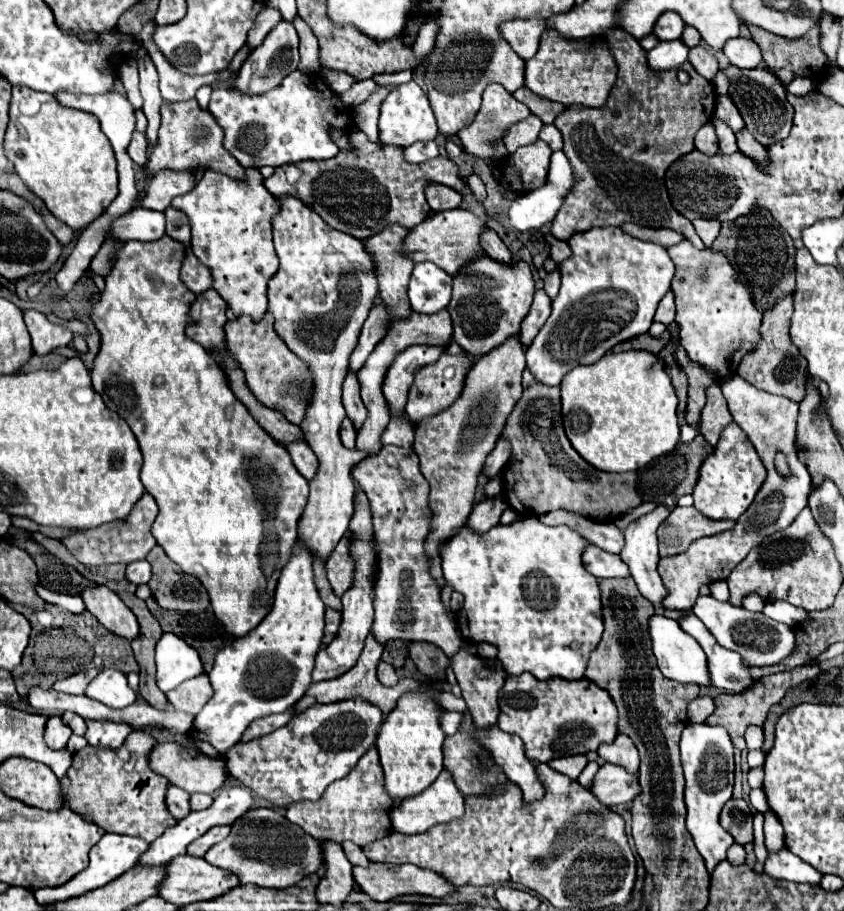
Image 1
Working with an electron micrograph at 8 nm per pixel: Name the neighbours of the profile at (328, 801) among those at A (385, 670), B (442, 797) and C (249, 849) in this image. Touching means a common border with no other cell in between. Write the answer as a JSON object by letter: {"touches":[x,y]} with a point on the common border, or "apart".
{"A":"apart","B":{"touches":[390,819]},"C":{"touches":[302,829]}}

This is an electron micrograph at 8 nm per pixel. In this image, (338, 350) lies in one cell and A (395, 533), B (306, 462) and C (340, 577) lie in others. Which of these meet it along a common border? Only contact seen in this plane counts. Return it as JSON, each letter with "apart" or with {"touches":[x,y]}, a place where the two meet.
{"A":{"touches":[352,468]},"B":{"touches":[315,456]},"C":{"touches":[335,545]}}

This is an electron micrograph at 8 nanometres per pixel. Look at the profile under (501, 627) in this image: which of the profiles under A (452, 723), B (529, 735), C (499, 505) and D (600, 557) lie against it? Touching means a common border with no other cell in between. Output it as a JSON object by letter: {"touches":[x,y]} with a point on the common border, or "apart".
{"A":"apart","B":{"touches":[546,678]},"C":{"touches":[480,532]},"D":{"touches":[585,567]}}

